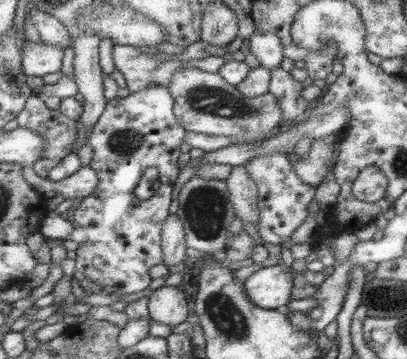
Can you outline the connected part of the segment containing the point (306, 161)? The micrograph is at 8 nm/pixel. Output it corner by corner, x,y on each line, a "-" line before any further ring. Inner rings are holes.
336,134
314,139
311,142
308,155
304,159
296,157
292,152
293,148
287,150
286,156
292,156
293,169
295,170
296,176
304,184
316,186
323,180
329,168
333,170
339,140
340,138

